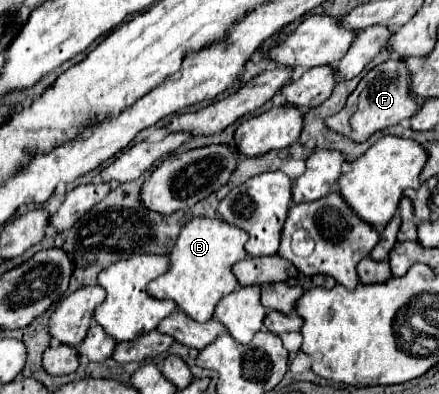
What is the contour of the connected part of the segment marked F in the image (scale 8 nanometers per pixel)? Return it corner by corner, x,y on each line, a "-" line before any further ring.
388,59
376,65
360,79
358,87
350,93
342,111
326,119
326,125
332,131
344,133
346,137
362,143
370,139
376,131
382,131
390,125
398,125
400,121
410,119
420,109
420,103
412,99
410,79
412,79
412,73
406,69
406,59

